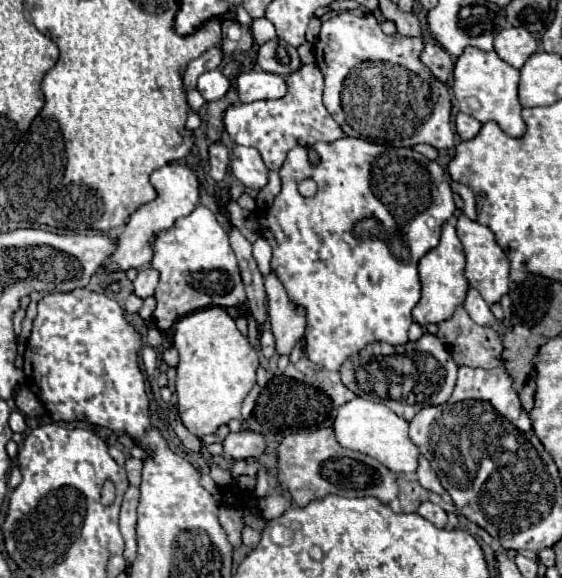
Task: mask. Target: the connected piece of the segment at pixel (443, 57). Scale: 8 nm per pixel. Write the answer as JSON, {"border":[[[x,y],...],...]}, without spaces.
{"border":[[[437,43],[425,45],[425,49],[423,49],[423,53],[421,53],[421,61],[423,61],[423,63],[431,69],[431,73],[433,73],[439,81],[443,81],[443,83],[447,83],[449,75],[453,73],[453,59],[451,59],[449,53],[447,53],[441,45],[437,45]]]}

